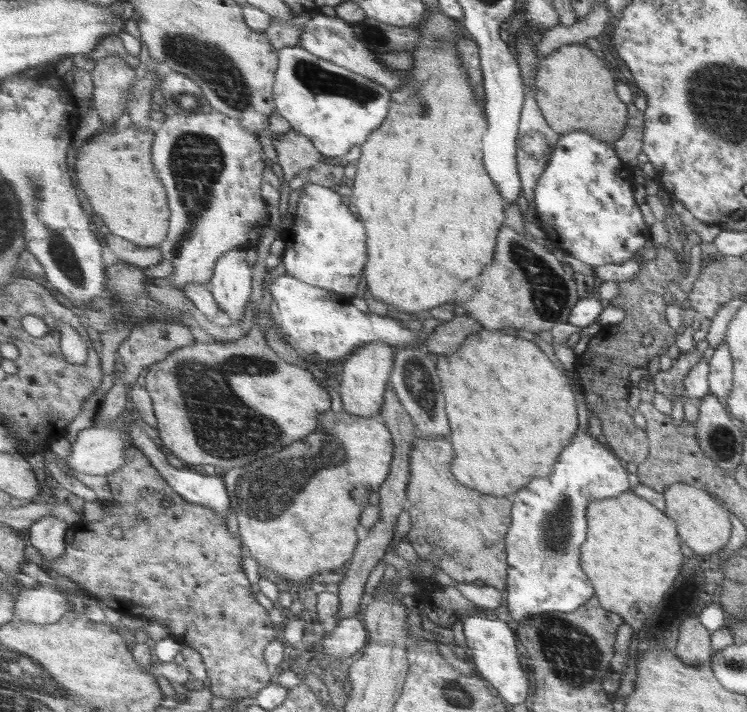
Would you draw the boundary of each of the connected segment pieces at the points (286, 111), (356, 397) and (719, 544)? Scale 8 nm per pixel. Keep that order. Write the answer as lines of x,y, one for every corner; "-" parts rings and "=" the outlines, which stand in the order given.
299,44
278,51
278,68
275,72
272,95
278,114
288,120
293,130
308,136
325,157
341,157
353,146
360,146
370,132
374,132
382,124
390,106
390,91
382,84
317,57
=
384,341
366,342
340,363
342,382
338,394
342,399
344,412
354,417
365,418
380,414
384,405
387,382
391,371
394,369
394,360
391,345
=
674,483
663,492
665,498
665,512
669,518
678,522
679,535
686,546
692,548
697,557
706,559
710,552
716,552
726,546
730,538
730,516
721,504
716,504
706,492
692,488
689,484

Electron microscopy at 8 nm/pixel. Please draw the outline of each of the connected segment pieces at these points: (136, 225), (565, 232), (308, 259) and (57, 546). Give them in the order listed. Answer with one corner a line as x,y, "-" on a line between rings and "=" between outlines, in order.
130,126
125,131
117,131
117,132
109,132
105,131
102,133
96,132
96,134
92,134
90,138
87,140
87,144
79,148
79,152
77,154
77,162
76,162
76,172
79,179
80,187
83,189
85,194
89,197
93,208
97,215
100,215
105,224
116,234
120,234
124,238
128,240
132,240
133,244
139,247
159,247
168,240
168,236
171,230
171,218
172,218
172,211
171,211
171,202
170,198
168,198
168,192
166,192
166,186
164,186
164,182
158,178
158,174
156,174
156,162
154,162
154,144
156,138
156,132
158,128
155,127
150,128
148,132
140,132
136,126
=
583,130
560,133
550,151
548,165
534,188
537,223
544,230
547,242
590,266
618,264
631,259
650,238
650,230
644,224
642,212
634,200
634,169
623,162
613,143
604,142
=
306,181
292,224
280,238
285,244
280,256
285,274
340,296
352,296
356,292
366,266
366,234
362,222
342,204
334,188
=
47,517
31,526
30,543
44,556
44,561
49,567
54,560
66,554
68,529
68,523
53,517

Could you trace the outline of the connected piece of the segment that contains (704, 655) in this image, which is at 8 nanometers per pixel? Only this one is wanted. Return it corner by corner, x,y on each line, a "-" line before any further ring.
698,617
686,618
680,625
675,655
688,666
706,663
712,654
710,632

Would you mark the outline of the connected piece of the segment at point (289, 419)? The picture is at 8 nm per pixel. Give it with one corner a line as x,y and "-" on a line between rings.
256,319
253,322
248,333
237,341
218,340
186,346
147,370
147,390
159,419
155,434
164,447
178,458
188,461
191,467
211,464
226,471
246,466
258,458
272,456
284,446
313,434
318,428
319,417
330,411
330,394
308,372
308,366
294,365
278,356
267,343

